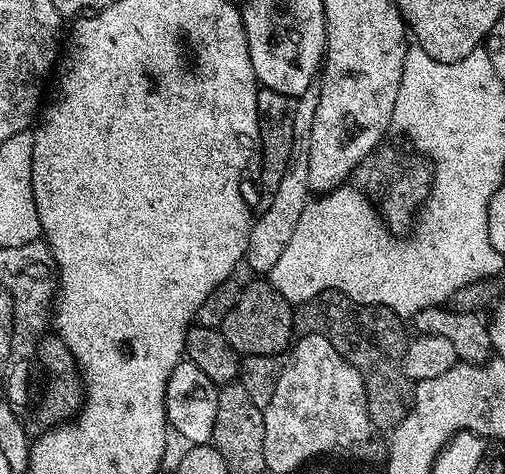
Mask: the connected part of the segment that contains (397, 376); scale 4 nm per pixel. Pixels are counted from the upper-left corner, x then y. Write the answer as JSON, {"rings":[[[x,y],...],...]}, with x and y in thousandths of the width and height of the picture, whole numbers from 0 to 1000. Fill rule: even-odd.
{"rings":[[[648,614],[630,624],[616,624],[600,641],[584,643],[578,660],[578,690],[594,709],[612,709],[614,705],[638,705],[709,781],[709,789],[721,808],[725,823],[725,857],[729,859],[729,880],[737,892],[739,905],[768,903],[780,907],[804,882],[810,861],[816,859],[816,838],[820,833],[818,804],[808,800],[800,785],[800,749],[808,736],[810,703],[800,703],[802,677],[784,660],[768,650],[758,650],[747,641],[711,641],[679,624],[675,616]]]}

